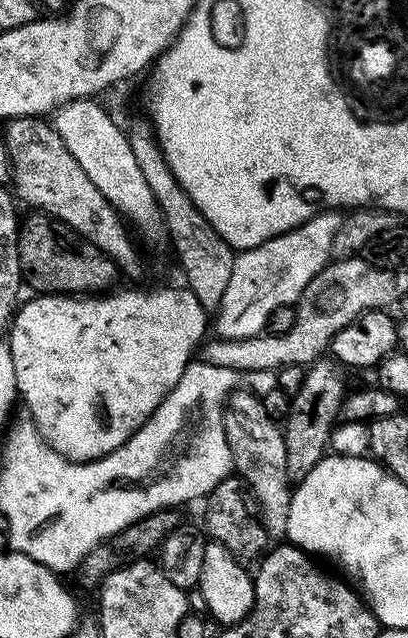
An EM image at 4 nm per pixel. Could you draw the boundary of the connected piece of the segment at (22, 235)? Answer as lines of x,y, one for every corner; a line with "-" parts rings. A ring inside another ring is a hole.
31,211
26,215
17,239
19,275
26,288
28,285
39,295
99,295
114,286
117,270
109,255
47,213

